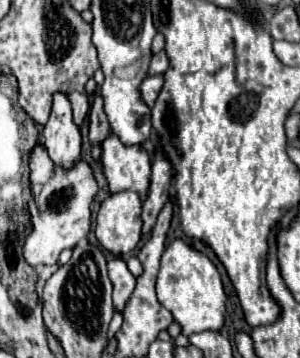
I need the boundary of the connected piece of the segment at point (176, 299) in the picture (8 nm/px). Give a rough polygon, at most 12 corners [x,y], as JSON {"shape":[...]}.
{"shape":[[182,239],[162,253],[156,295],[184,335],[224,325],[218,269]]}

